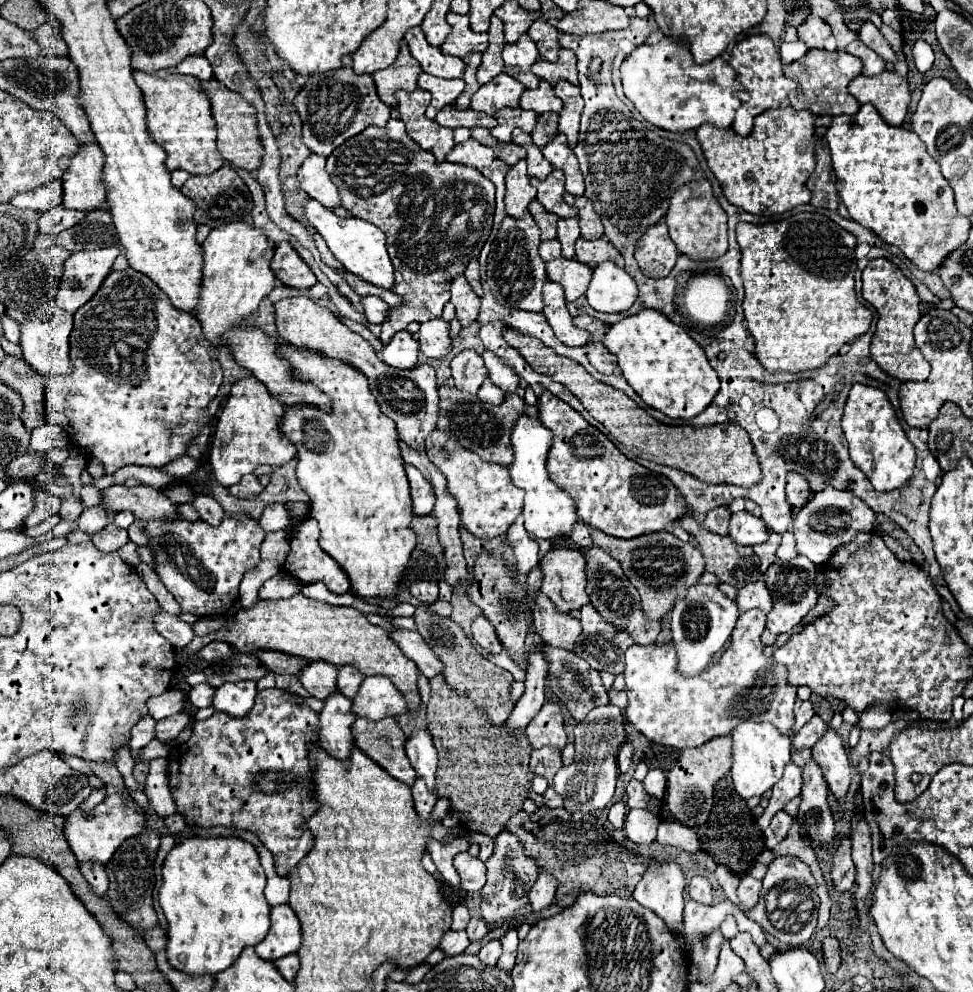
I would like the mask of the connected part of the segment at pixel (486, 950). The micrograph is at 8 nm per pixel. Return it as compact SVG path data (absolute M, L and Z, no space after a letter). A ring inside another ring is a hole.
M489 941L481 947L479 951L479 959L485 963L485 965L495 965L497 959L501 955L501 943L499 941Z

